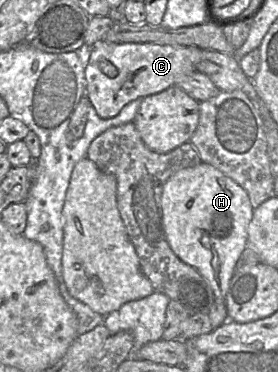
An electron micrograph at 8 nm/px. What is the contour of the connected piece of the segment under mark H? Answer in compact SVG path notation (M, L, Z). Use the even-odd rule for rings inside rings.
M202 162L179 170L167 180L161 205L172 251L209 282L215 300L225 301L236 263L248 245L248 227L254 211L248 193L219 169Z

